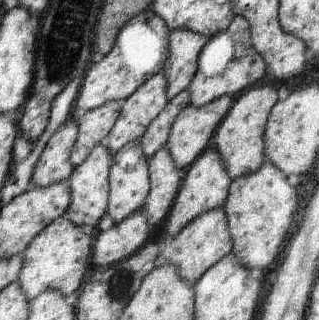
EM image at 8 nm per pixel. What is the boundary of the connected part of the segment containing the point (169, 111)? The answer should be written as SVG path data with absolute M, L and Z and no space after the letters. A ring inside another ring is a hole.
M190 90L182 91L177 97L170 100L162 114L149 126L147 133L141 139L147 161L154 158L158 151L166 147L166 143L170 141L175 121L191 103Z

